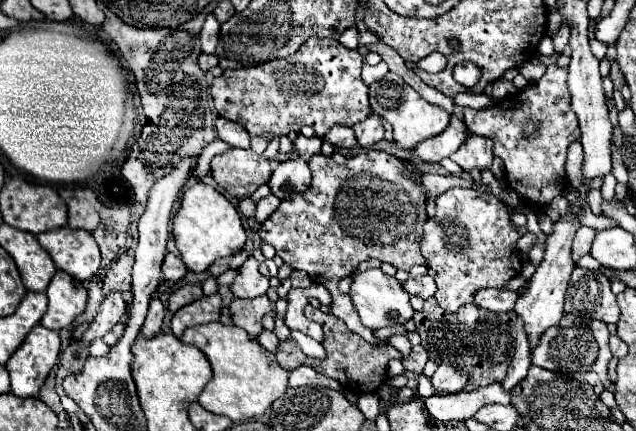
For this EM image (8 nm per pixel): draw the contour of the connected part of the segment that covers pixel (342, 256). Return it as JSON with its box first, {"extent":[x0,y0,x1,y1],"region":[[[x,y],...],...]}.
{"extent":[259,149,427,343],"region":[[[367,149],[361,155],[347,157],[345,165],[337,165],[331,157],[317,153],[309,159],[309,169],[313,175],[311,187],[301,195],[295,195],[291,201],[281,201],[279,209],[265,223],[261,223],[259,235],[265,243],[275,248],[276,254],[285,261],[285,265],[289,265],[291,269],[305,271],[313,279],[313,283],[321,283],[329,289],[329,293],[333,295],[331,311],[339,319],[343,319],[353,333],[361,335],[369,343],[387,343],[387,339],[379,339],[371,329],[363,327],[349,295],[341,295],[337,283],[343,277],[349,277],[351,271],[369,257],[391,263],[397,269],[405,271],[409,271],[413,265],[425,265],[425,257],[421,255],[419,247],[423,235],[423,223],[427,221],[425,193],[417,183],[413,183],[415,171],[405,167],[401,159],[385,151]]]}

